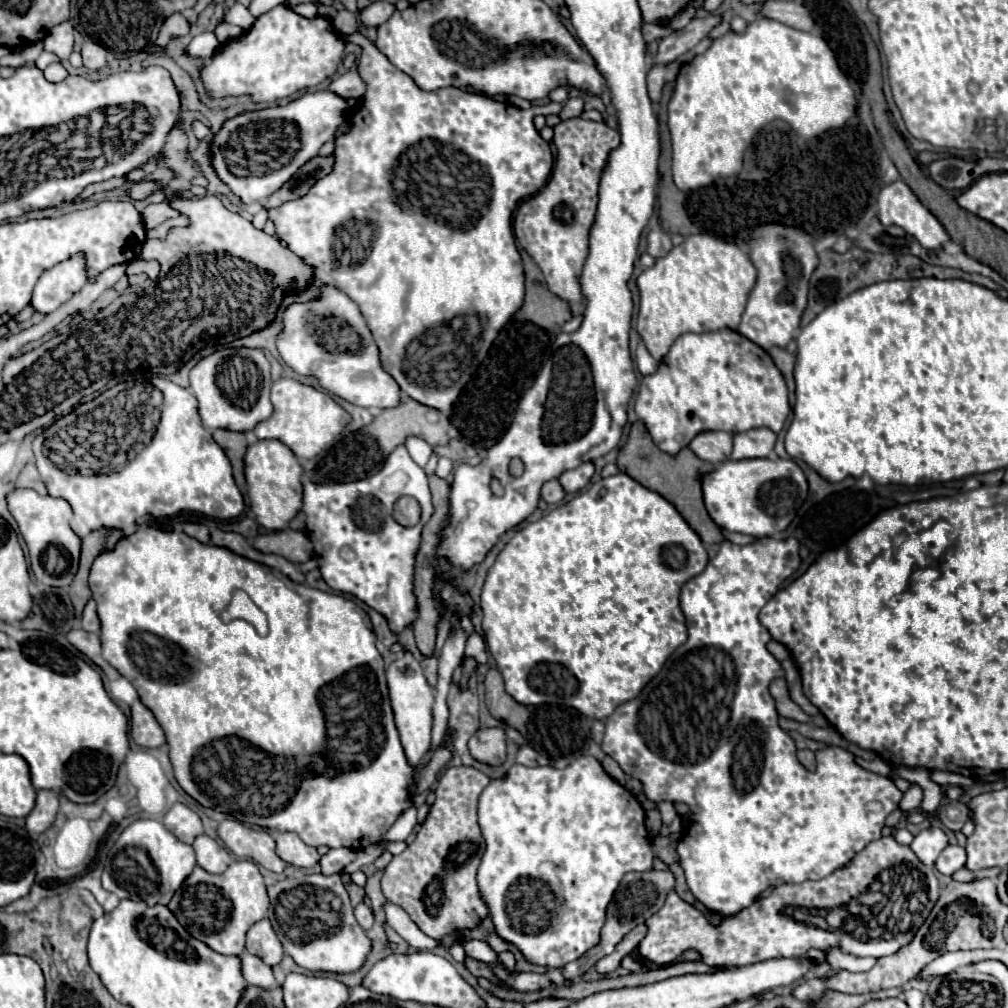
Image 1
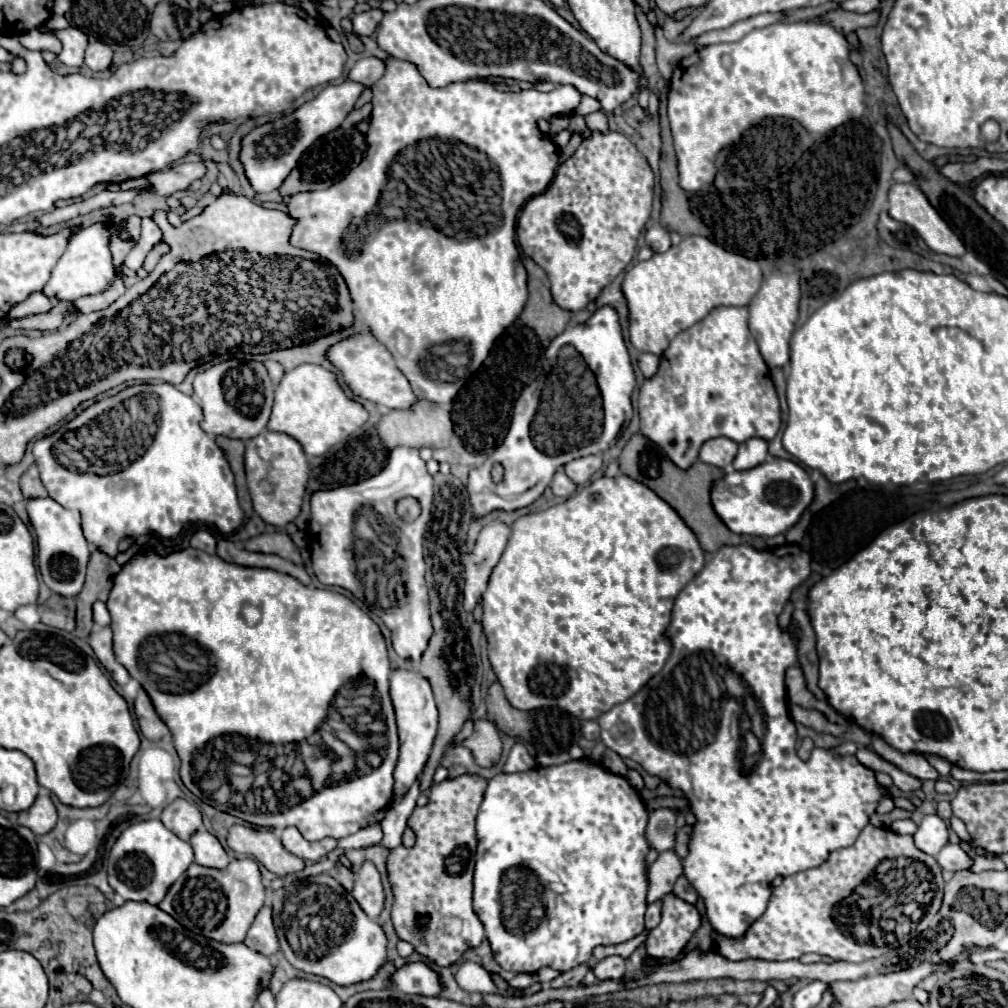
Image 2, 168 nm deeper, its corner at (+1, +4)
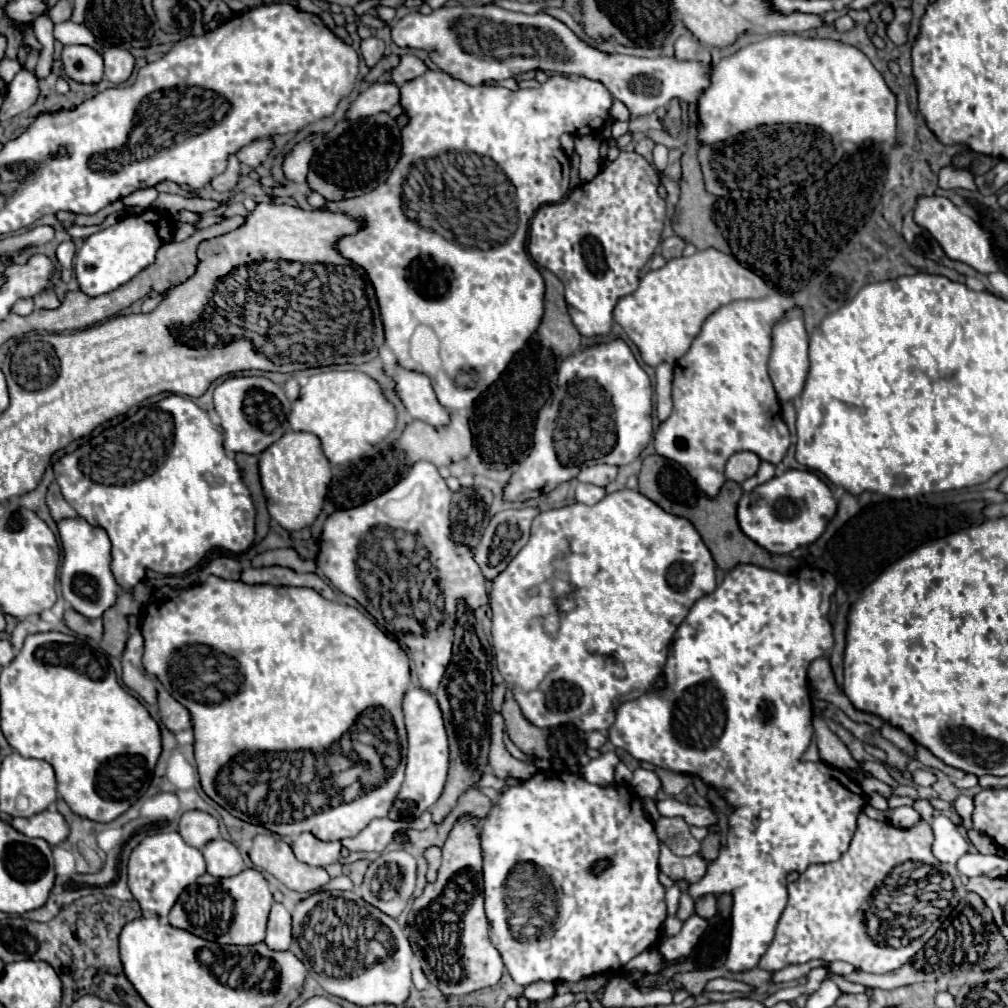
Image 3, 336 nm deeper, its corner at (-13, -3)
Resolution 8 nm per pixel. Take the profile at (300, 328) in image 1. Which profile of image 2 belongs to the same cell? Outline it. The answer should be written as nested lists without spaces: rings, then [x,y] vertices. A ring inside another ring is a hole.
[[[370,331],[356,333],[352,337],[342,339],[336,345],[328,347],[326,359],[342,373],[348,389],[362,399],[380,403],[388,409],[408,409],[416,401],[416,397],[408,385],[408,379],[398,371],[394,357]]]

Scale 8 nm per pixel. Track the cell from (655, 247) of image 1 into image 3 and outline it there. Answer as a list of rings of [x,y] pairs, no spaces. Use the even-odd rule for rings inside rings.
[[[670,236],[662,242],[662,248],[660,248],[660,254],[666,258],[666,260],[672,260],[672,258],[680,258],[682,256],[682,250],[684,250],[684,240],[678,238],[678,236]]]

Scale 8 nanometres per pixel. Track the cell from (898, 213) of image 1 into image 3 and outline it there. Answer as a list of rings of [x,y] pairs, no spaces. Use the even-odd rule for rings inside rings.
[[[920,198],[916,208],[914,208],[914,222],[922,228],[926,228],[944,248],[946,256],[958,262],[964,262],[968,266],[972,266],[974,270],[978,270],[980,274],[992,274],[998,272],[998,260],[992,248],[992,232],[986,230],[984,226],[980,226],[976,220],[972,220],[970,216],[962,214],[948,198]]]

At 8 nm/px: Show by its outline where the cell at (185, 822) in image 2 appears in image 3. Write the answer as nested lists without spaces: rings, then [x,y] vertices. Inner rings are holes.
[[[190,810],[182,814],[178,834],[182,840],[194,848],[204,848],[208,842],[216,840],[220,836],[218,832],[218,822],[214,816],[200,812],[200,810]]]

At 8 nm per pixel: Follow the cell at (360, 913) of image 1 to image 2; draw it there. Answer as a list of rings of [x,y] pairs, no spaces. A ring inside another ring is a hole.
[[[364,863],[360,873],[356,875],[352,897],[358,901],[358,905],[370,919],[378,919],[384,905],[384,891],[382,891],[380,875],[372,863]]]

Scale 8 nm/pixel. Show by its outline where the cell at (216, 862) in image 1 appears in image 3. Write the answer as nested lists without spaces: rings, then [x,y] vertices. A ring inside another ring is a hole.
[[[224,838],[212,840],[210,844],[204,846],[202,852],[204,852],[204,858],[206,858],[208,874],[212,874],[216,878],[236,876],[244,870],[244,862],[242,862],[238,848]]]

